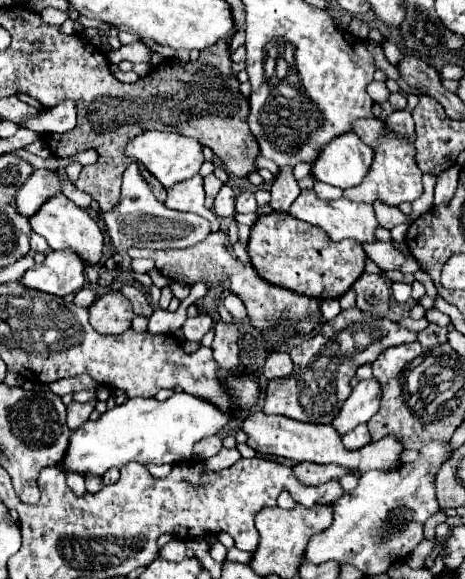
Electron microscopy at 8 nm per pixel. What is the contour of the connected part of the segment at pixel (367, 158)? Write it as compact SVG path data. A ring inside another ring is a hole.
M350 131L322 149L318 163L314 165L314 173L318 181L340 189L350 189L362 183L370 171L372 161L374 151Z

